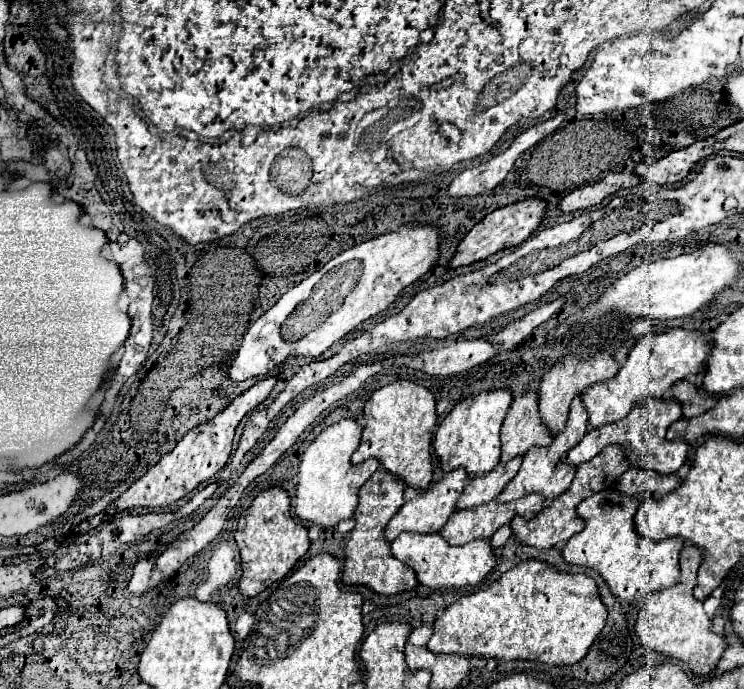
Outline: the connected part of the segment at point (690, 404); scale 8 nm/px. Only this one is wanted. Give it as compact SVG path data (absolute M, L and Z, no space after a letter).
M680 380L680 384L674 384L670 388L670 396L674 396L676 400L682 402L684 418L700 416L716 404L716 396L710 396L710 394L702 392L696 384L692 384L688 380Z

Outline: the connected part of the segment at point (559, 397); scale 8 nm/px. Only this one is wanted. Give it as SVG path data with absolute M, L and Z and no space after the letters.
M604 348L604 350L596 350L592 356L588 358L576 358L574 354L568 354L568 356L562 356L542 378L540 382L540 388L538 388L538 396L540 396L540 416L542 420L548 424L548 428L558 434L564 424L566 424L566 418L568 418L568 408L570 408L570 402L576 394L580 394L584 388L596 384L596 382L602 382L602 380L608 380L612 378L616 372L620 370L620 364L616 362L616 356L612 350Z

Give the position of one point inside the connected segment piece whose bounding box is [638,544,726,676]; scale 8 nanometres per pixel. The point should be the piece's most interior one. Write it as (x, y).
(672, 621)

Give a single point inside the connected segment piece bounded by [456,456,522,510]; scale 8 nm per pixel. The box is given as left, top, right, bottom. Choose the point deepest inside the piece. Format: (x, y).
(485, 488)

